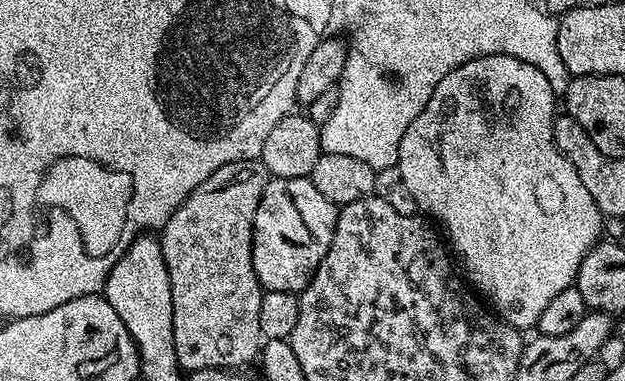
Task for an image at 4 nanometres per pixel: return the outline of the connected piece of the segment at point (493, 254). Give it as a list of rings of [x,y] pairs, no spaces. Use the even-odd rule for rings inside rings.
[[[502,53],[472,57],[470,61],[455,67],[455,71],[445,73],[443,79],[439,79],[439,83],[431,91],[431,99],[427,99],[423,111],[419,111],[419,115],[411,119],[411,127],[407,127],[407,132],[403,134],[403,143],[399,143],[399,159],[395,166],[396,172],[401,172],[401,181],[405,184],[410,199],[422,209],[420,212],[430,213],[425,215],[432,218],[443,233],[445,228],[444,236],[463,270],[464,280],[488,302],[492,312],[502,321],[522,331],[532,330],[539,315],[543,315],[544,309],[547,308],[547,303],[551,303],[551,299],[555,299],[559,291],[570,288],[576,282],[579,263],[583,263],[587,251],[591,251],[591,247],[596,245],[602,236],[603,215],[595,199],[591,199],[587,187],[583,187],[575,167],[571,167],[571,163],[567,163],[564,155],[557,150],[553,134],[553,100],[555,94],[551,83],[547,83],[547,78],[544,77],[543,71],[539,71],[539,67],[531,67],[531,63],[523,63],[523,59],[515,59]]]

